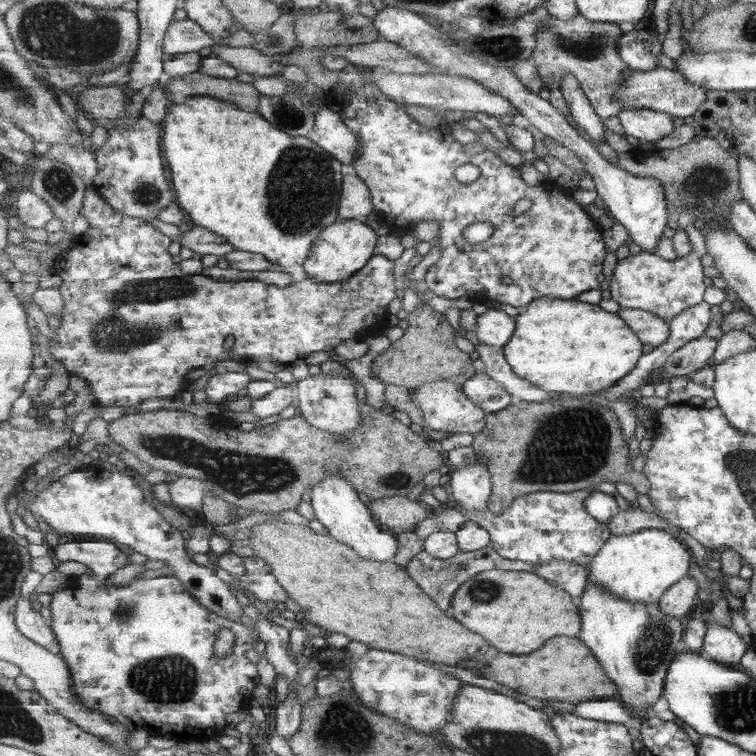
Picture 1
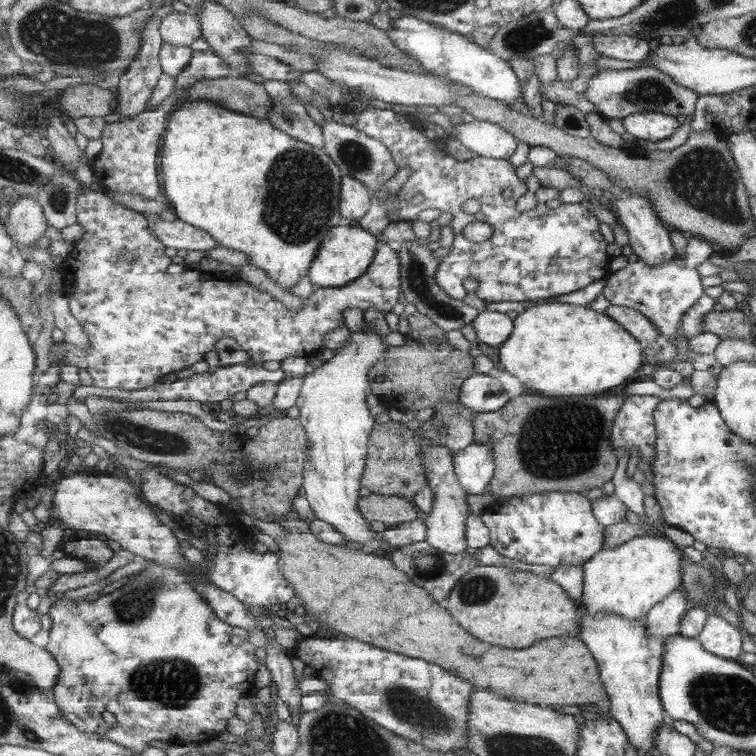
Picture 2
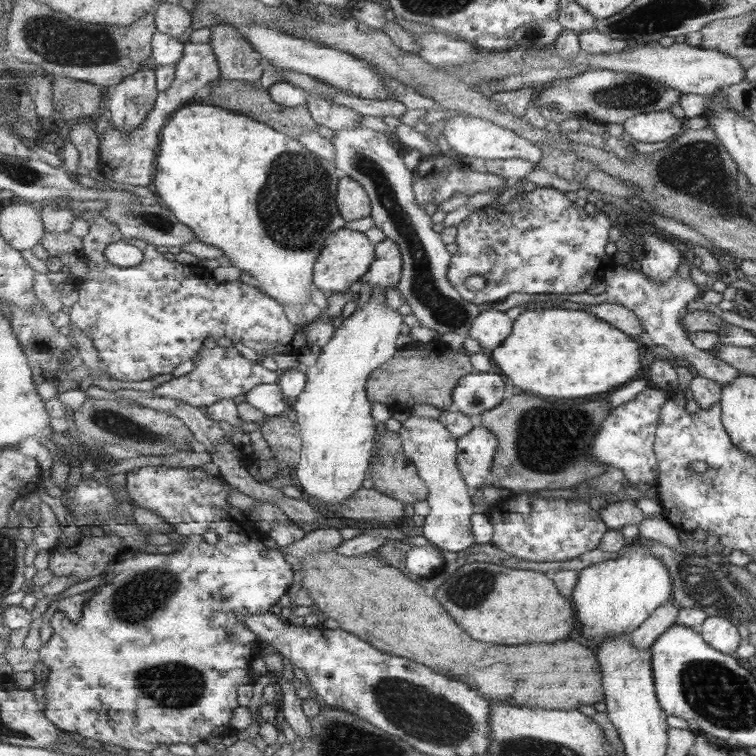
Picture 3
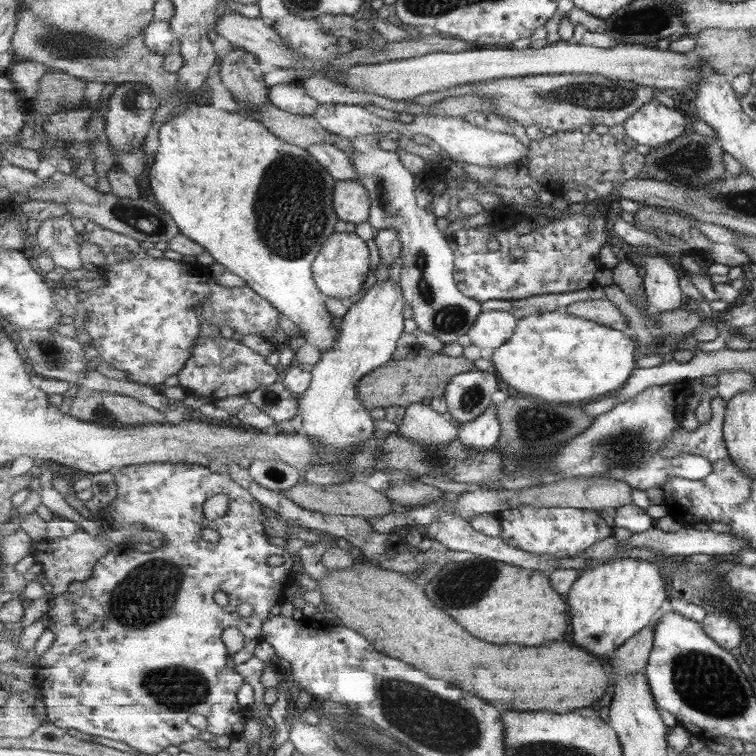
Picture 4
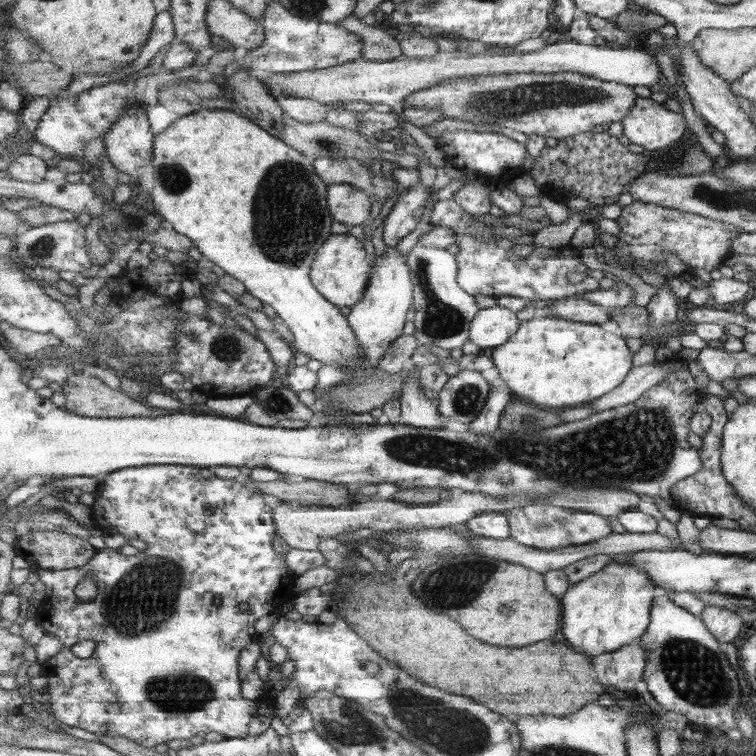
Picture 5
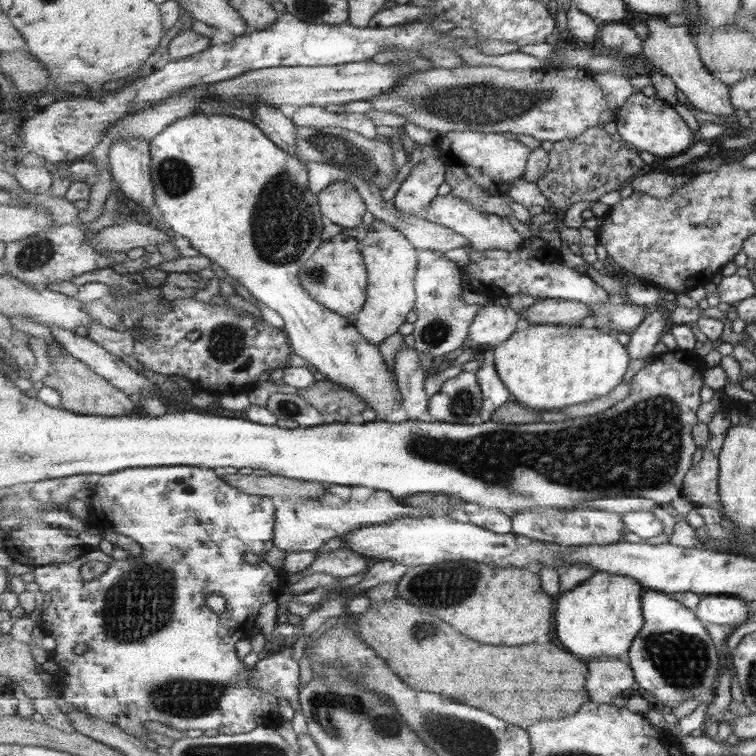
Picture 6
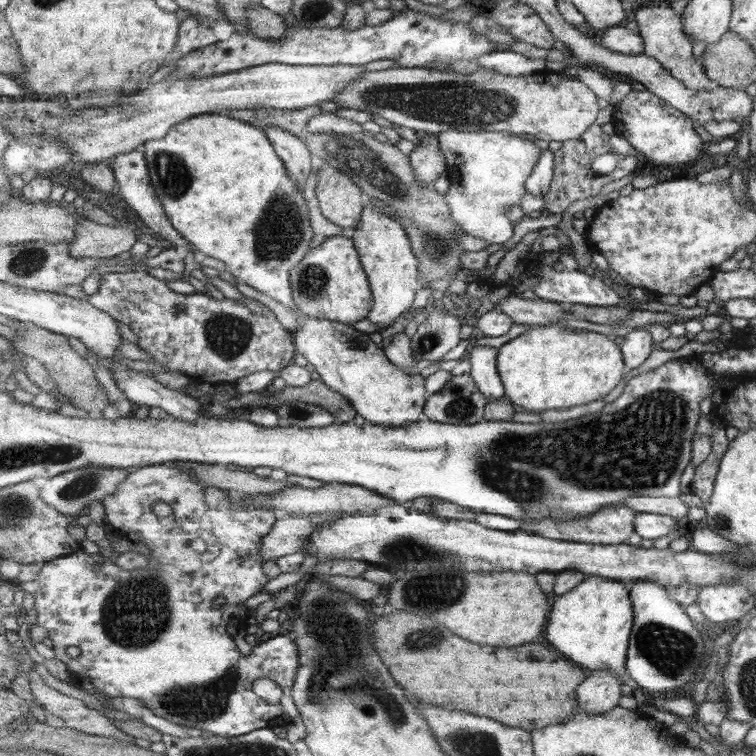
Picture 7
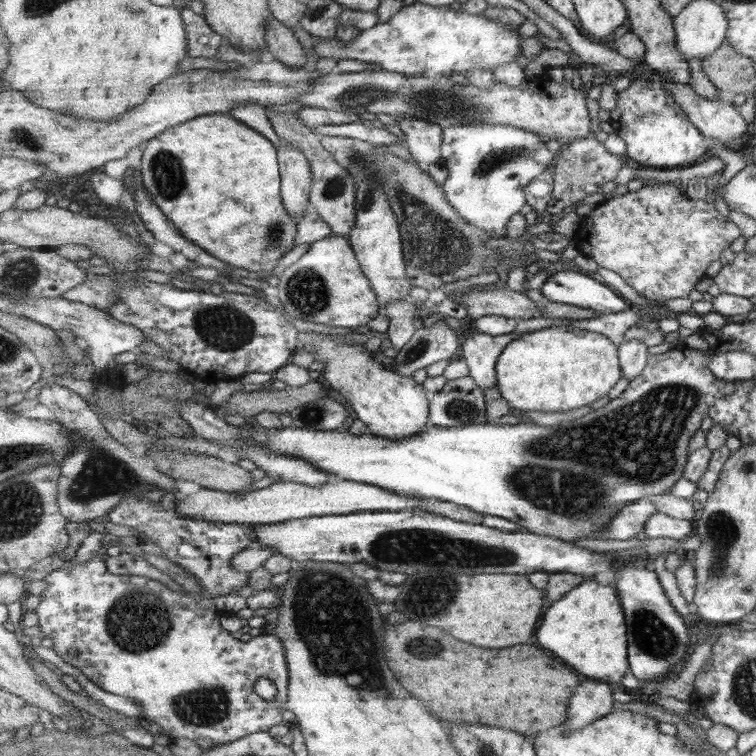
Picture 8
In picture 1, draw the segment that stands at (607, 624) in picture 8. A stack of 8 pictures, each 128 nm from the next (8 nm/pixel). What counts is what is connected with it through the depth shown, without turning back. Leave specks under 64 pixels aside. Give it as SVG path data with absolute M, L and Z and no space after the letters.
M659 529L612 535L588 568L588 583L603 585L609 593L631 603L659 603L671 587L690 574L692 561L693 552L683 541Z

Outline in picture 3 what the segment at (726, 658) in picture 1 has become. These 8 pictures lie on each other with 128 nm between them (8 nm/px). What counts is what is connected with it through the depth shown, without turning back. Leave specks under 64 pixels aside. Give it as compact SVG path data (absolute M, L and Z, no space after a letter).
M711 616L698 628L703 639L713 648L729 655L734 655L741 644L741 634L737 625L729 618Z

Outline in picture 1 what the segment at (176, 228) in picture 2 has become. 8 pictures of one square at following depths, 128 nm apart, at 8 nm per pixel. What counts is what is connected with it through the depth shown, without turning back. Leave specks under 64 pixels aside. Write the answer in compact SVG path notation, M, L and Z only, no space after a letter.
M195 225L181 232L180 245L191 249L200 255L215 254L221 258L236 248L225 238L202 226Z

